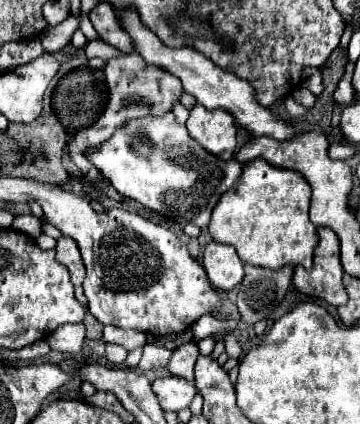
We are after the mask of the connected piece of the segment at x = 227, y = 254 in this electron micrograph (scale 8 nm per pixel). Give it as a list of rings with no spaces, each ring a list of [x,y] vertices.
[[[211,241],[203,255],[203,265],[213,287],[231,291],[243,281],[243,263],[233,245]]]

